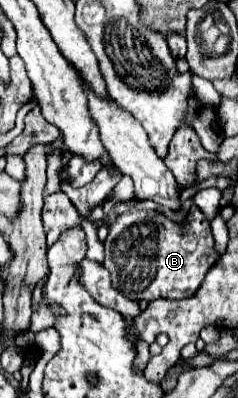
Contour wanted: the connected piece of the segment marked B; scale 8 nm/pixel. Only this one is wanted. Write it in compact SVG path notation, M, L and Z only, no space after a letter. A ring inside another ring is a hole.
M192 205L186 221L174 223L168 221L162 213L152 215L118 215L110 223L110 233L104 241L104 267L112 275L112 287L124 293L124 297L130 297L134 301L154 301L158 297L166 299L186 299L196 293L200 287L204 275L208 269L218 261L218 253L214 251L214 239L210 231L210 223L204 219L204 215L198 211L196 205Z

